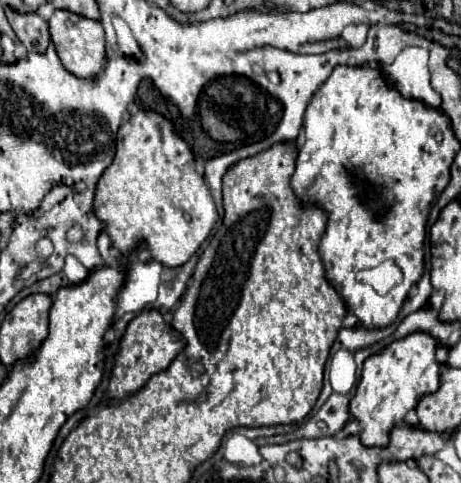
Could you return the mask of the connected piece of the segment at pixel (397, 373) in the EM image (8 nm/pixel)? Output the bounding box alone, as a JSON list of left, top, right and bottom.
[349,331,441,445]

